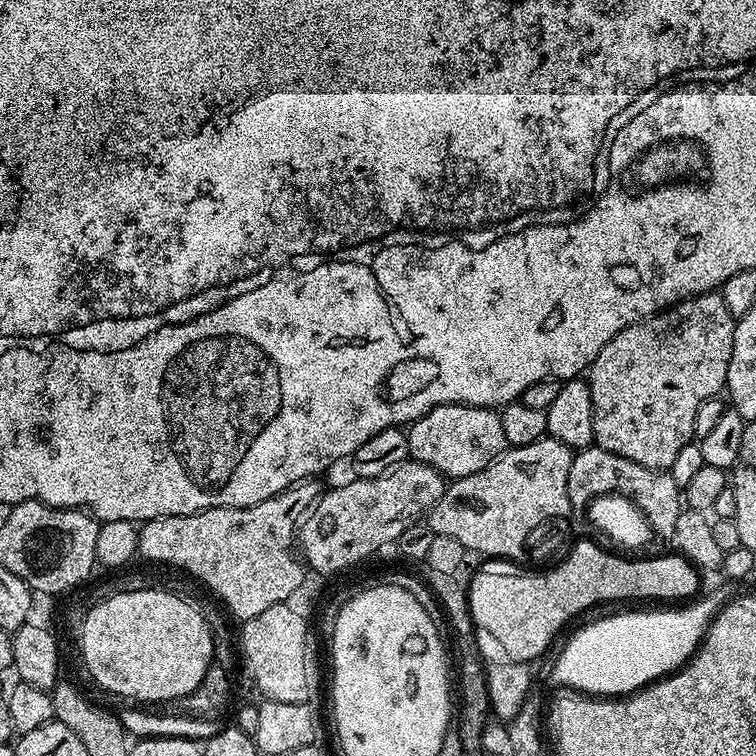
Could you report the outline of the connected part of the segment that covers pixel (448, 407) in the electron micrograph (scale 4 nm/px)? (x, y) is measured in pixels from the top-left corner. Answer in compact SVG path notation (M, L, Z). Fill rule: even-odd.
M443 404L434 410L430 410L420 420L413 420L407 429L410 442L409 457L417 464L425 464L439 472L445 478L461 480L470 474L478 474L486 466L500 459L501 452L506 445L502 434L502 422L500 412L495 408L486 408L474 404Z

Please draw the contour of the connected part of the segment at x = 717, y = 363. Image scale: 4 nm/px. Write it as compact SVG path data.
M719 291L704 292L701 296L691 296L689 300L683 301L665 311L658 312L654 316L647 316L646 319L638 321L636 324L626 326L602 350L593 358L590 367L586 372L590 398L592 399L592 413L594 414L594 440L599 447L608 452L613 452L619 456L630 458L647 468L657 470L671 469L673 462L678 458L678 454L689 447L690 441L696 436L694 430L694 418L698 418L698 410L706 401L719 397L722 389L728 383L728 367L730 366L730 354L734 346L734 330L736 320L726 310L726 302L720 296Z

